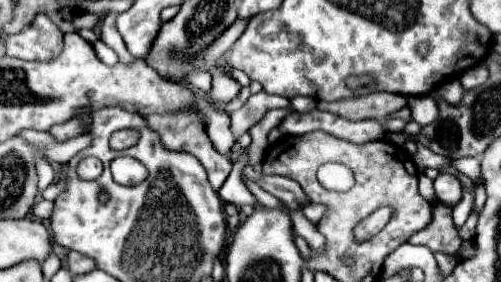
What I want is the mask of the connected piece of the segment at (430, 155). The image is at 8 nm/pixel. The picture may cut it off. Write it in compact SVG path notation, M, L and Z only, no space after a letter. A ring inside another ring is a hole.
M416 142L416 145L417 163L415 164L418 168L440 168L440 166L444 166L444 164L450 164L448 158L438 156L438 154L426 150L426 146L422 146L420 142Z

